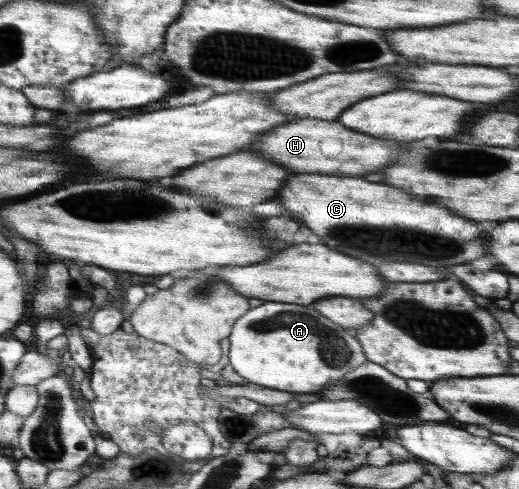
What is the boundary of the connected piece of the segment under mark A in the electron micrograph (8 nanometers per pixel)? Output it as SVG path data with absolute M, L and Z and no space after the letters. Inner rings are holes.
M265 302L257 308L250 308L234 325L228 338L230 348L227 358L237 374L247 378L249 383L293 393L313 394L325 390L345 378L354 368L365 366L368 361L357 333L351 328L342 328L329 317L322 316L315 304L299 306L283 302Z

